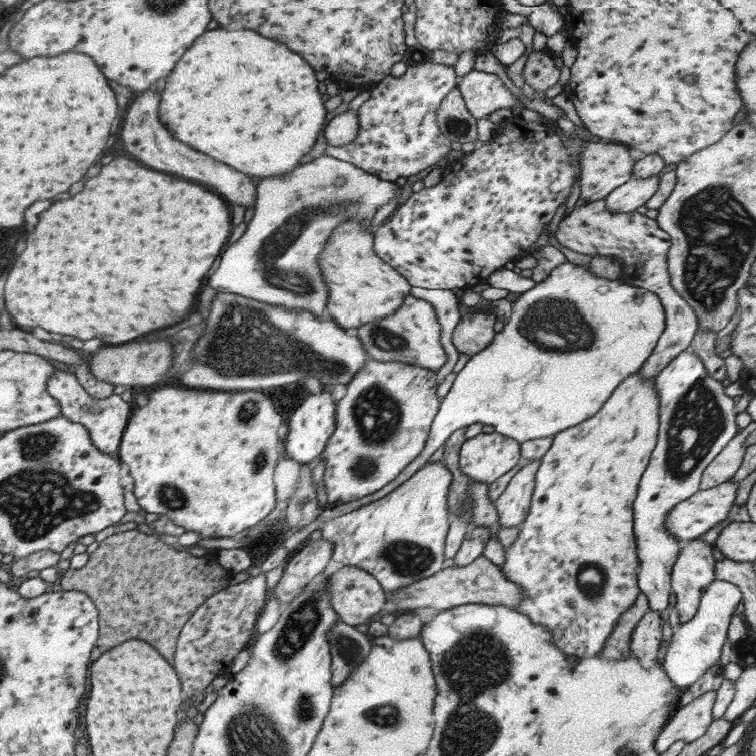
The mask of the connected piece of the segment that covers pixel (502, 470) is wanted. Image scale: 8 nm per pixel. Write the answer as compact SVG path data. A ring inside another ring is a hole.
M492 431L464 441L459 458L460 470L472 481L492 483L522 462L521 443Z

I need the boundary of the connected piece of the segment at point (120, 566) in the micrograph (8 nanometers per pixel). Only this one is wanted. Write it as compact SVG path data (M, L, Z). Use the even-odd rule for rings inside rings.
M137 529L118 532L104 539L98 548L89 554L89 561L84 568L64 572L61 587L64 591L86 593L99 612L99 637L96 646L104 652L130 639L147 640L164 656L172 658L177 649L177 640L182 627L194 614L194 611L207 598L226 588L230 573L221 569L213 554L203 557L193 556L188 551L172 549L157 535L148 535Z

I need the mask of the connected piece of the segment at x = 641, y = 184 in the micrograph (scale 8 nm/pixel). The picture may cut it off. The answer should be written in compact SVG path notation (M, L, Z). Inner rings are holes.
M658 174L648 178L631 178L605 198L607 208L618 214L634 212L639 206L645 206L646 201L656 192L659 180Z

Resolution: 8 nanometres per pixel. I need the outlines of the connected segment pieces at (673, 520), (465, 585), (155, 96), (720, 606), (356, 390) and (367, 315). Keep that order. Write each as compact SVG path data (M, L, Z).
M727 480L708 490L699 490L671 508L665 526L670 534L686 542L722 522L736 500L739 482Z
M483 554L464 567L439 570L428 578L403 586L396 592L387 593L388 602L396 604L402 610L411 611L415 608L428 608L428 606L443 611L467 604L489 604L513 608L521 603L521 598L523 598L523 590L516 583L509 581L504 573Z
M156 86L146 89L138 94L138 97L126 112L126 120L122 126L122 142L126 138L126 150L136 156L140 162L146 162L146 166L154 168L154 170L164 170L164 172L172 172L178 174L182 178L194 180L198 184L210 186L212 190L216 190L218 194L226 196L230 202L242 205L245 210L248 206L255 206L255 198L257 188L256 183L252 184L252 180L246 174L240 174L236 170L232 170L230 166L216 162L214 158L192 150L190 146L184 146L180 140L172 138L172 134L160 124L158 120L158 102L160 102L160 94L156 90Z
M715 578L703 589L697 613L687 623L674 629L672 642L663 656L663 669L680 690L688 689L714 664L719 664L732 614L735 613L736 606L742 602L742 597L740 588L735 584Z
M368 359L347 384L347 393L336 405L336 428L320 458L324 458L323 484L329 503L353 506L354 502L382 490L425 449L442 397L437 394L436 371L404 362Z
M346 219L335 226L319 254L319 269L329 288L326 310L331 320L344 330L388 318L404 304L412 290L408 280L375 253L374 235L357 220Z

